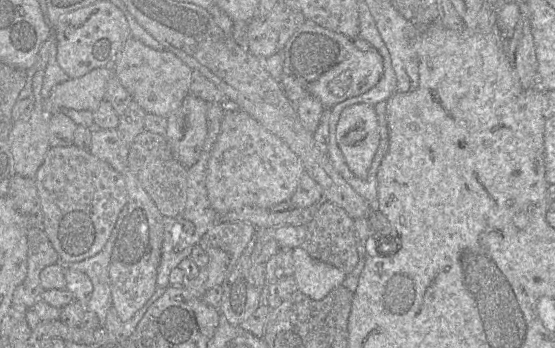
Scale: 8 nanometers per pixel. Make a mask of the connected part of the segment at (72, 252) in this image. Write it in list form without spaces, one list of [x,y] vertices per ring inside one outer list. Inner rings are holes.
[[[74,144],[50,147],[34,176],[42,210],[41,227],[64,265],[79,262],[97,254],[109,239],[118,215],[128,202],[126,183],[122,173],[88,150]]]

